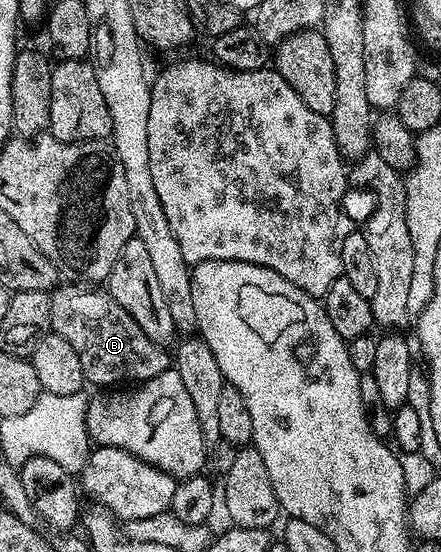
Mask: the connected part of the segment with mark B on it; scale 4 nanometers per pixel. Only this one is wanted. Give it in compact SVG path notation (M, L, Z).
M67 282L50 293L49 301L50 329L74 347L88 385L109 388L119 382L145 383L170 369L170 353L168 356L162 345L151 342L135 318L106 289Z

